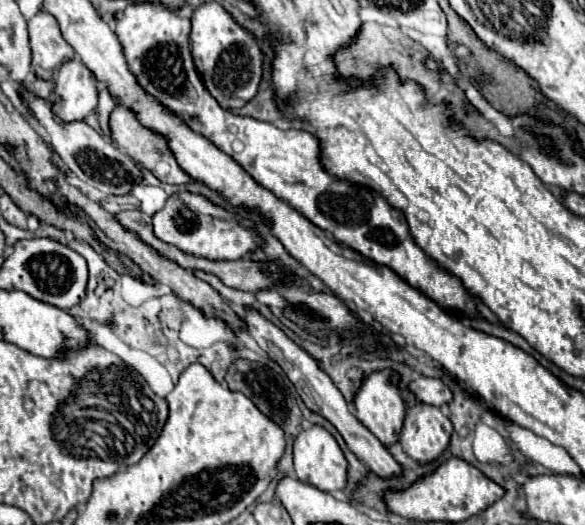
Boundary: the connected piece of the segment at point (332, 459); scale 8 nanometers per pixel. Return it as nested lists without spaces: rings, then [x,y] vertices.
[[[311,426],[309,430],[303,430],[293,444],[293,458],[295,458],[295,474],[299,480],[309,482],[325,492],[343,490],[347,486],[349,464],[341,452],[337,440],[325,428]]]

